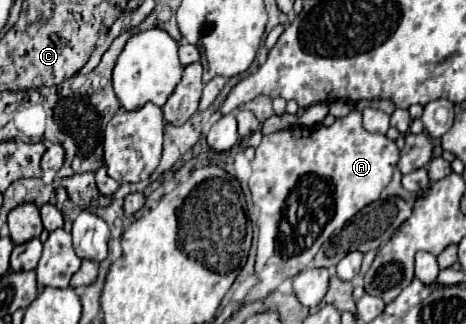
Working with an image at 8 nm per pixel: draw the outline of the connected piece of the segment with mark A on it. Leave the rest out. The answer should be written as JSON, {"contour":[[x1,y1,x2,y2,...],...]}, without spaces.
{"contour":[[352,110,344,118,336,118,332,126,292,126,288,130,278,130,262,138,262,144,256,148,256,158,252,162,252,176,248,188,252,202,258,208,258,252,254,274,258,284,242,300,250,304,254,300,264,300,272,294,282,280,296,276,304,270,316,256,318,248,340,230,356,212,364,206,376,202,380,192,390,184,394,168,400,160,400,150,384,134,370,134,362,128,362,114]]}

